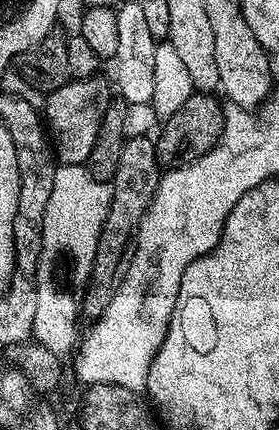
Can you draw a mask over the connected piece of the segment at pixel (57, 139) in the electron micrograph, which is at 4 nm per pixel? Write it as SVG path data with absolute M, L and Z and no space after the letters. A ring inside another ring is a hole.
M101 77L71 79L52 88L44 100L43 117L60 164L86 164L110 102L109 87Z

